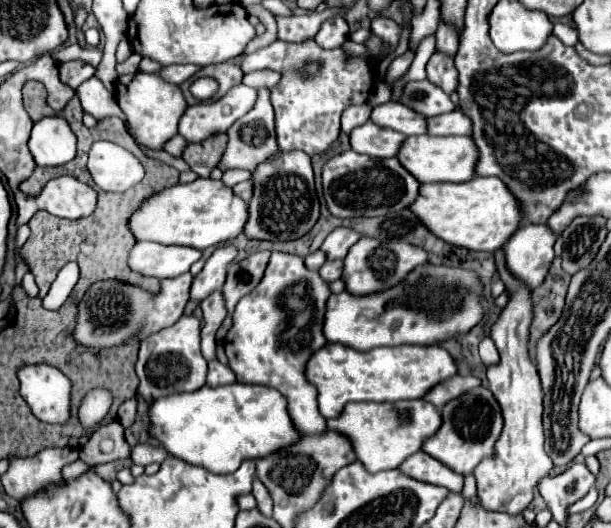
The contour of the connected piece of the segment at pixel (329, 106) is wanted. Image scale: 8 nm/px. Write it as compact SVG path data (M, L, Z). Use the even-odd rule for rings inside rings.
M373 36L367 44L369 54L357 56L349 62L343 62L341 50L323 50L317 46L315 40L307 40L301 44L293 42L273 42L271 46L257 50L249 54L243 60L243 70L279 70L281 82L271 88L271 104L275 108L275 134L277 134L277 146L281 150L303 150L309 156L325 152L339 136L339 118L341 112L349 104L361 104L367 102L367 96L373 92L375 84L375 58L381 52L381 40ZM307 62L319 62L321 68L313 74L305 74Z

